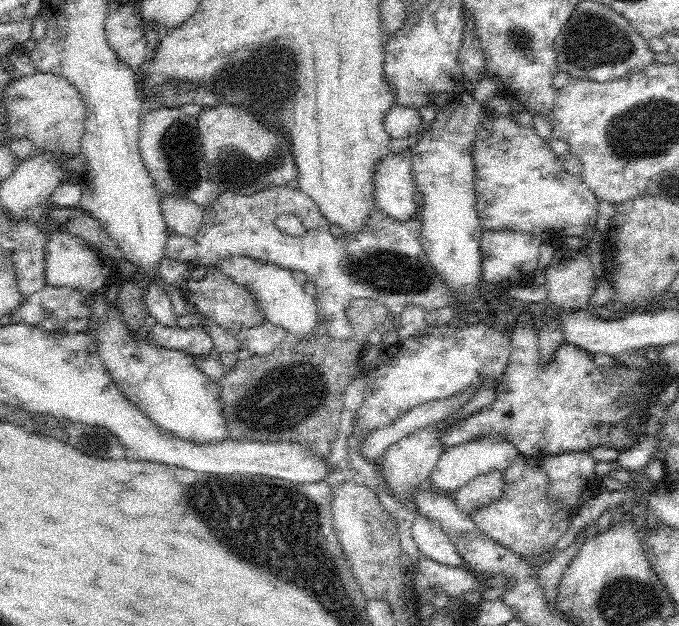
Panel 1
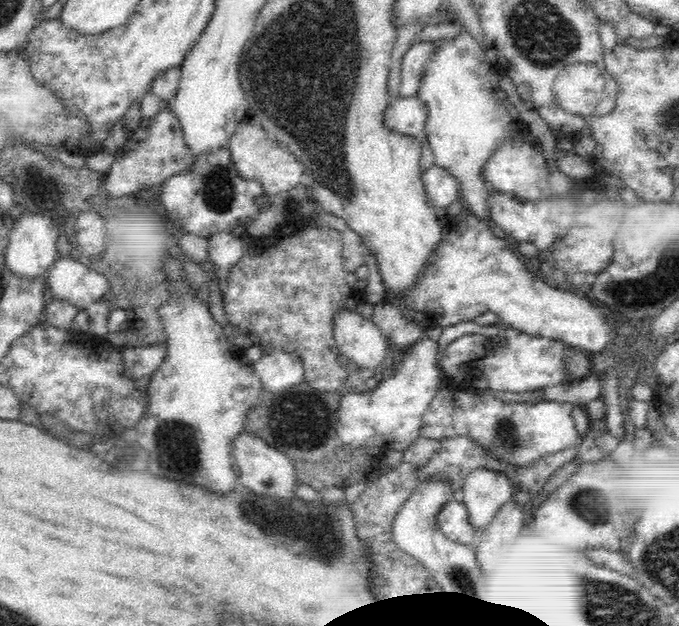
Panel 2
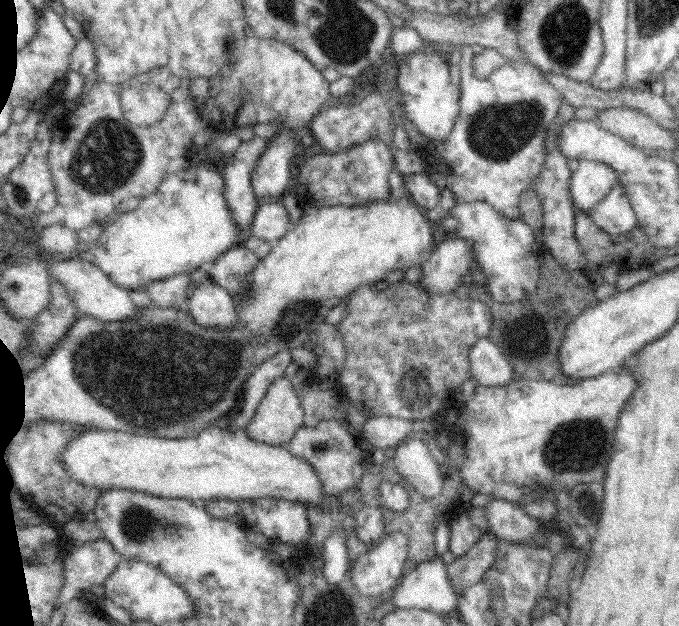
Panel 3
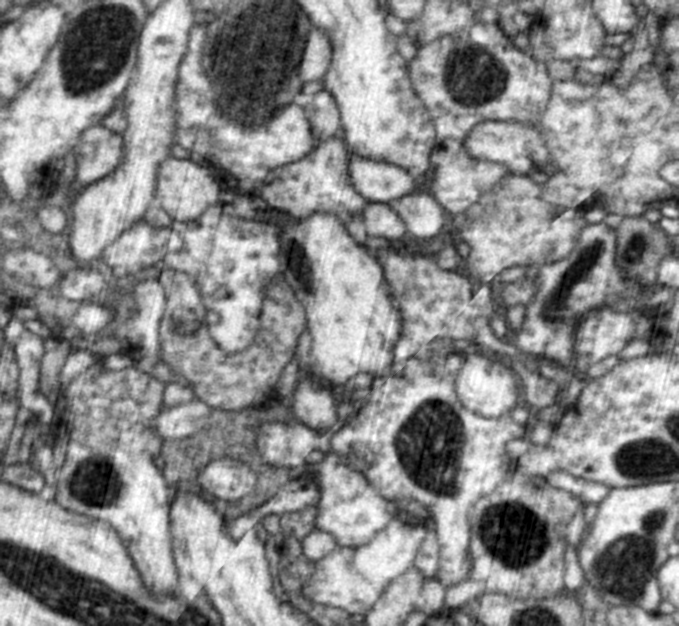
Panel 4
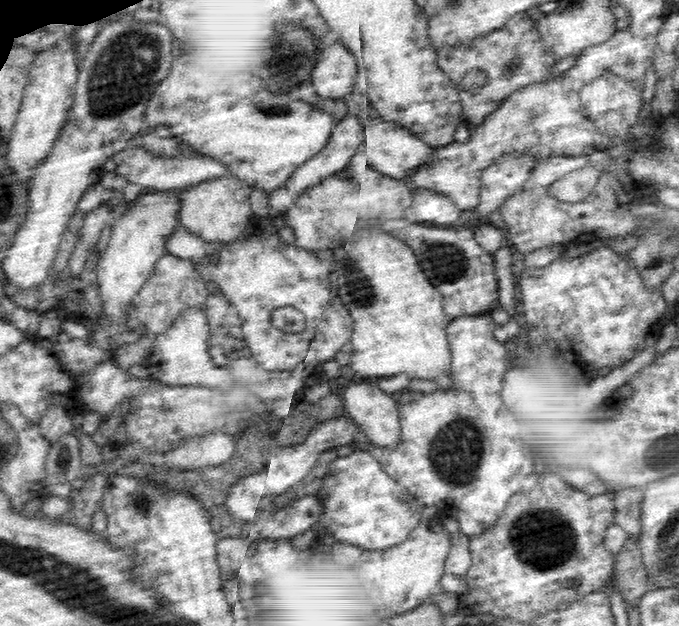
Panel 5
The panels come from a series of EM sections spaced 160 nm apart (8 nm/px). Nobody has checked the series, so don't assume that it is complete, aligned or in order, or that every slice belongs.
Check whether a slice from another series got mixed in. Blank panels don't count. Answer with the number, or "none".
none

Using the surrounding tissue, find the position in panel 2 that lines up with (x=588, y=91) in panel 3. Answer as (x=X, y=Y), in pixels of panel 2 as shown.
(x=528, y=528)

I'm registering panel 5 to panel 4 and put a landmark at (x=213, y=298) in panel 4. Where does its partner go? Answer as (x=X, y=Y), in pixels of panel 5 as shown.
(x=253, y=307)

